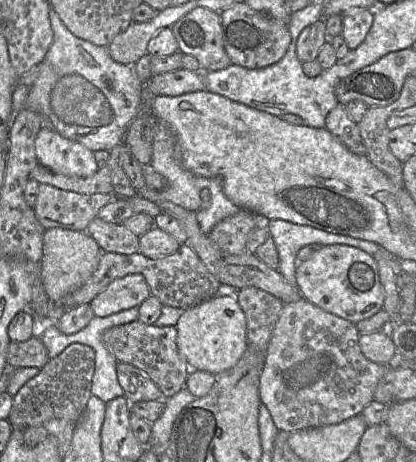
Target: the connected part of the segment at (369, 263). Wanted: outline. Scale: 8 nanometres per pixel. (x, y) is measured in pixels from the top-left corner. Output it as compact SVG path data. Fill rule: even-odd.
M345 244L324 245L296 267L296 285L302 297L349 322L370 318L383 309L385 294L374 257Z

